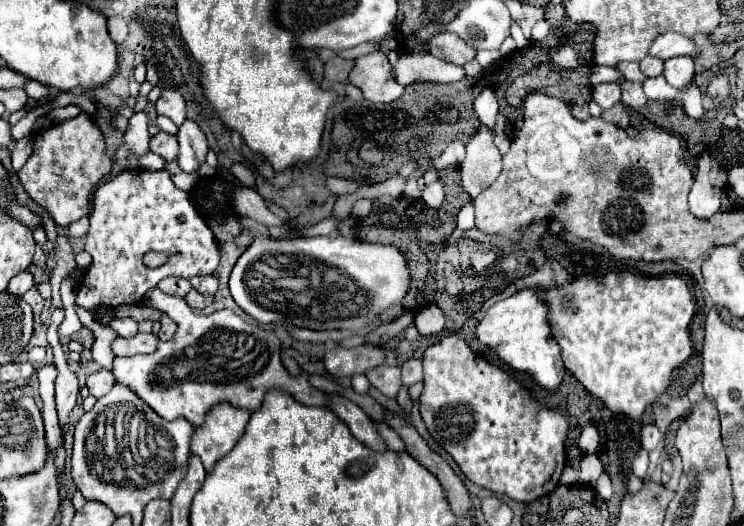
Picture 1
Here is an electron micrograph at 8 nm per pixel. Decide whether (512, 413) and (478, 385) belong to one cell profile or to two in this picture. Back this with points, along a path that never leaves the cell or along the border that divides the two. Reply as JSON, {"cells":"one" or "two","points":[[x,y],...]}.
{"cells":"one","points":[[510,418],[494,404]]}

